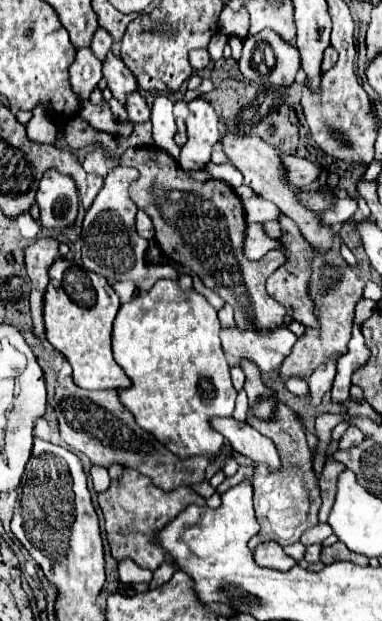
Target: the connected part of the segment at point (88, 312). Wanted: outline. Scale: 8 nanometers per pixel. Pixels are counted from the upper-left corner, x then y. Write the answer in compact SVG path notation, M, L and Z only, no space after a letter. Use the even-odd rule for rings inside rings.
M57 257L49 269L49 287L45 293L45 329L47 341L61 351L73 367L77 387L93 391L123 391L131 387L131 379L115 363L111 353L111 331L119 311L119 297L105 277L95 275L69 259ZM83 287L83 289L81 289ZM87 289L87 293L83 293ZM91 289L91 291L89 291Z

